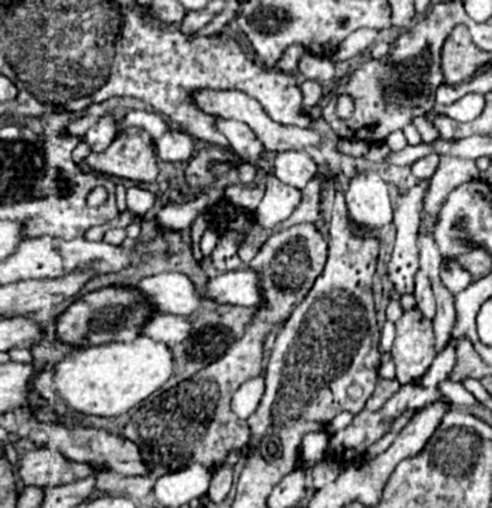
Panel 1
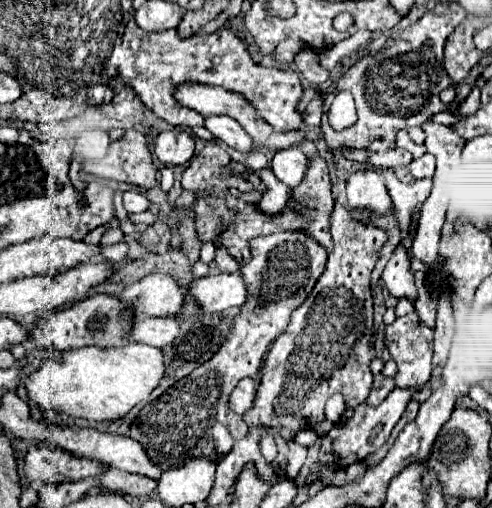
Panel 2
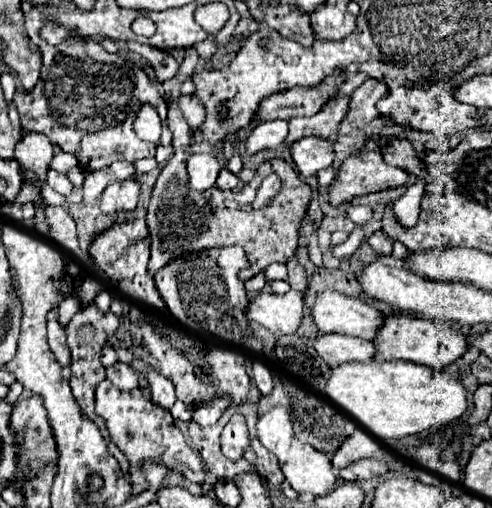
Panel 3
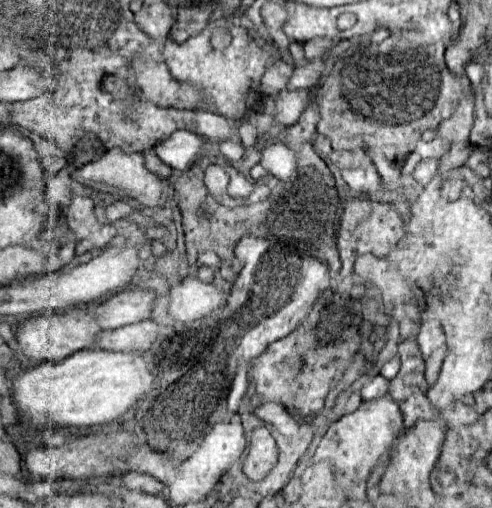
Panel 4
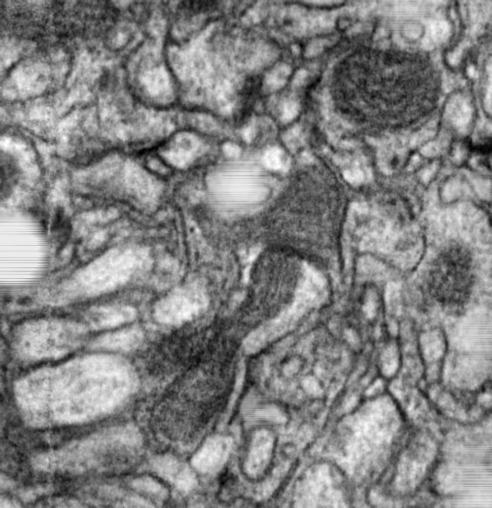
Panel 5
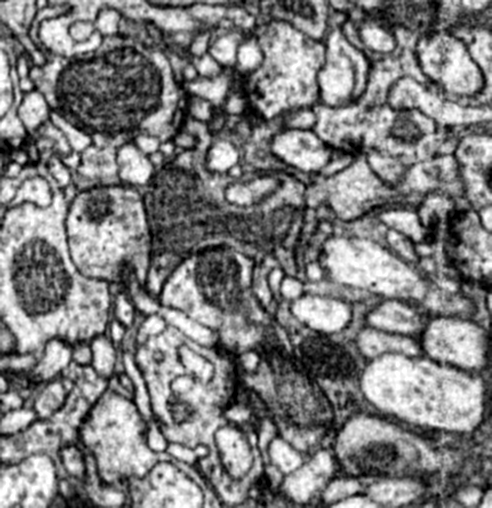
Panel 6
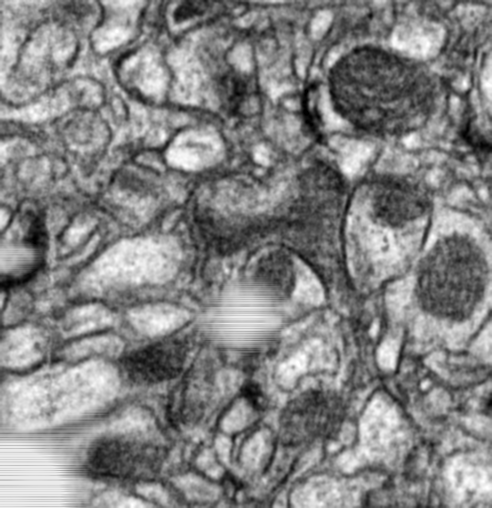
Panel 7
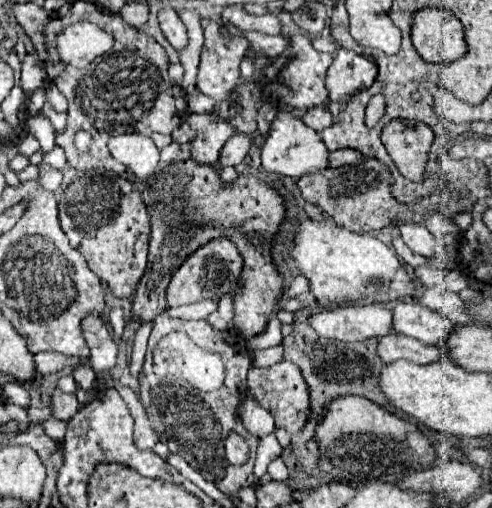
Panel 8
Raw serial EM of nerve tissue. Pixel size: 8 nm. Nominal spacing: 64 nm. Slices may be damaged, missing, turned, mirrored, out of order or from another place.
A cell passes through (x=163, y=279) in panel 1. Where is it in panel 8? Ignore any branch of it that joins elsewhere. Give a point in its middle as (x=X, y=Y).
(x=411, y=319)

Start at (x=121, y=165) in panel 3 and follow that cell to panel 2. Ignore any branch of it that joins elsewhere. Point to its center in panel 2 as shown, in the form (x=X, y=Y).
(x=392, y=159)

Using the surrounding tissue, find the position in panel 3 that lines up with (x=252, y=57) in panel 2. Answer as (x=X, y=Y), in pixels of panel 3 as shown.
(x=236, y=62)

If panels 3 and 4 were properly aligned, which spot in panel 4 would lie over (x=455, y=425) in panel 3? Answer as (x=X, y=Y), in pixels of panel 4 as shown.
(x=30, y=414)

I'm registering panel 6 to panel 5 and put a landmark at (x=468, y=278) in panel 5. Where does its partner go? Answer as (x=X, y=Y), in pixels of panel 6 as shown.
(x=23, y=278)

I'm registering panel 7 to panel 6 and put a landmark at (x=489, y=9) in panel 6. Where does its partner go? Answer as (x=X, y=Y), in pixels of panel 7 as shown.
(x=2, y=9)

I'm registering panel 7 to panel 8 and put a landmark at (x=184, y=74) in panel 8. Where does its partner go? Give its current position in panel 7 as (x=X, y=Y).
(x=307, y=74)

